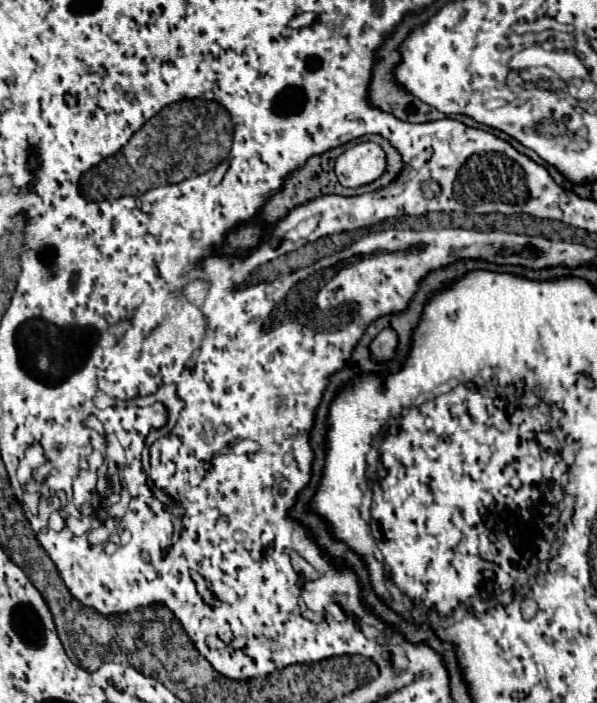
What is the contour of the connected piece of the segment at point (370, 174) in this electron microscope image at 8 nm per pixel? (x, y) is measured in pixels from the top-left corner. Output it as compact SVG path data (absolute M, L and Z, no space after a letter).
M359 143L341 153L335 162L335 174L343 187L356 188L379 179L387 169L387 157L377 143Z

